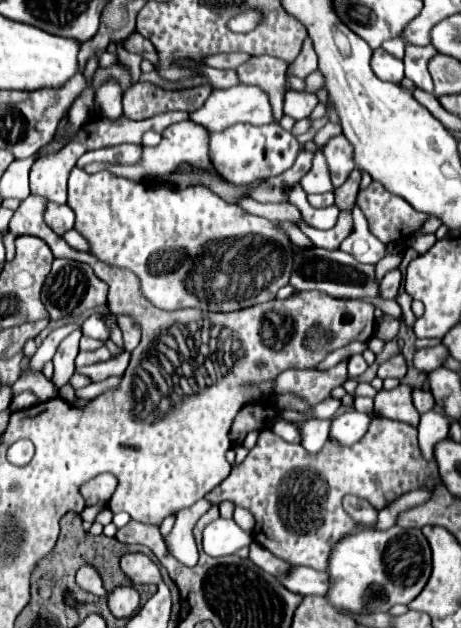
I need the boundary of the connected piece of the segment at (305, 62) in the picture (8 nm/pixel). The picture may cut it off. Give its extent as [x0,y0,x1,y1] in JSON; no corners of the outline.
[289,38,317,78]

